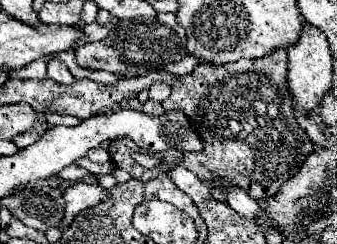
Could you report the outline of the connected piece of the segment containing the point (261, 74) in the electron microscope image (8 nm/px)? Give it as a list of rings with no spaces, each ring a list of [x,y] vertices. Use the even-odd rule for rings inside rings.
[[[274,50],[274,54],[268,54],[268,56],[262,56],[258,60],[238,60],[234,64],[198,64],[194,68],[192,74],[188,74],[186,78],[182,78],[182,82],[176,82],[172,86],[172,94],[162,102],[164,110],[182,110],[192,122],[194,122],[194,128],[198,130],[198,136],[204,140],[204,152],[202,154],[184,154],[182,158],[182,166],[190,168],[200,180],[208,182],[210,178],[226,178],[228,182],[234,182],[238,186],[242,186],[248,194],[252,194],[252,198],[256,200],[262,200],[262,198],[268,198],[270,194],[274,194],[286,180],[290,180],[298,170],[300,170],[300,162],[304,162],[308,158],[310,152],[314,152],[314,144],[310,142],[310,138],[306,136],[306,132],[298,126],[296,118],[294,118],[294,112],[292,112],[292,106],[290,106],[290,94],[286,92],[286,70],[288,70],[288,54],[284,50]]]

